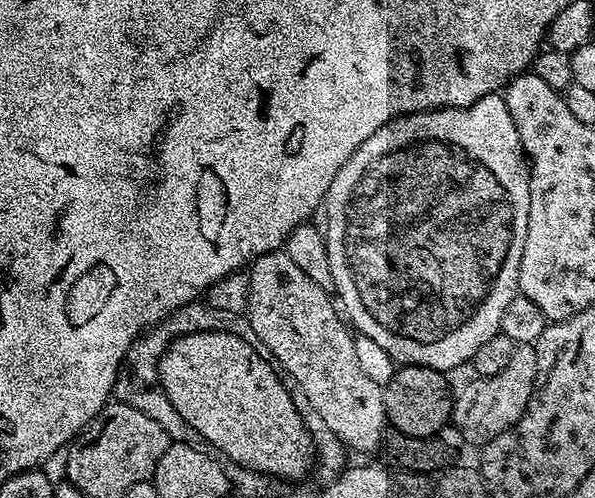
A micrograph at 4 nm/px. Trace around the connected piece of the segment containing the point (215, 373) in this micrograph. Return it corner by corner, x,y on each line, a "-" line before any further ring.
197,330
194,334
175,339
166,348
165,355
159,358
158,371
164,374
165,386
175,410
198,433
201,440
207,440
214,446
212,449
218,455
226,454
230,463
268,474
274,480
301,478
315,466
313,438
295,408
290,387
275,369
274,363
268,357
260,358
257,352
257,346
247,344
247,340
227,330

